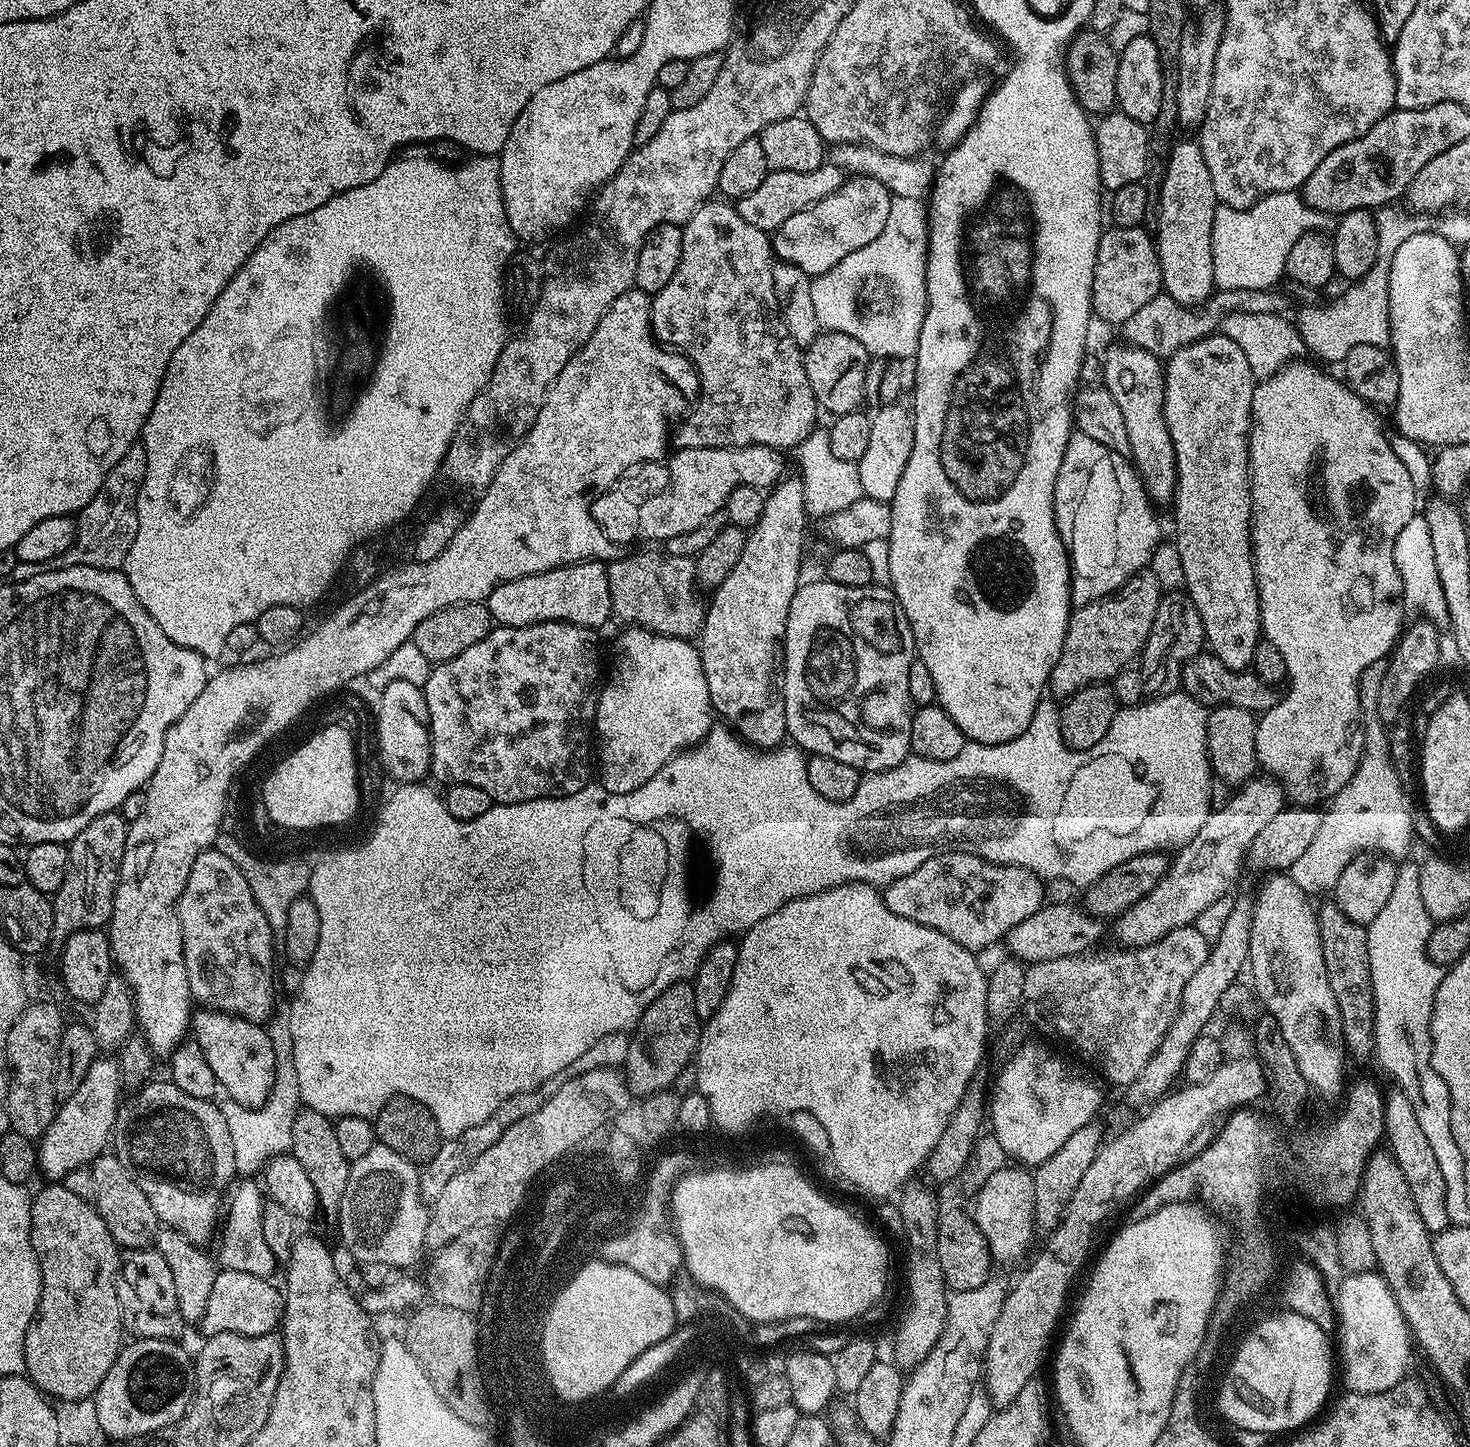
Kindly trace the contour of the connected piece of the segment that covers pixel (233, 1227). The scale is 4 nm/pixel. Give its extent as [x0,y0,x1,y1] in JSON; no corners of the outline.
[217,1178,278,1279]

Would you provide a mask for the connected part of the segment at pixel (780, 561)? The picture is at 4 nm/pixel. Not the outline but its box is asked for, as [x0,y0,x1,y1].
[698,475,810,750]

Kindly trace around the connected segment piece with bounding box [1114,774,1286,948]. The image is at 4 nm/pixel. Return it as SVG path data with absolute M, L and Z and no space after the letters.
M1260 774L1241 784L1231 795L1228 804L1213 810L1206 818L1206 826L1175 853L1162 882L1115 921L1121 945L1141 948L1158 942L1170 930L1195 925L1202 910L1231 893L1240 876L1240 867L1245 867L1254 838L1286 807L1286 793L1283 784Z

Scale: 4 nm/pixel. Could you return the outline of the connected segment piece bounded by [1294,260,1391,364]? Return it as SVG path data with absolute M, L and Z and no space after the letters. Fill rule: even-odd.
M1376 260L1374 266L1360 281L1348 286L1338 299L1330 304L1305 305L1300 308L1294 323L1305 349L1328 362L1343 363L1350 348L1373 345L1385 349L1390 343L1388 284L1391 264Z

